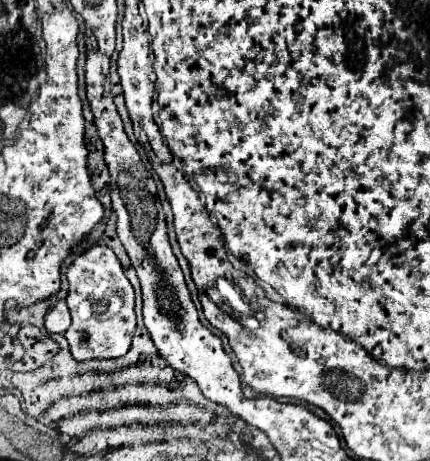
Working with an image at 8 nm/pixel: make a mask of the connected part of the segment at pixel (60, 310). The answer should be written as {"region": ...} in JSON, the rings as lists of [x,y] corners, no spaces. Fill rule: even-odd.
{"region":[[[58,302],[54,308],[48,310],[46,316],[46,330],[48,332],[56,332],[56,334],[64,334],[70,328],[70,310],[66,306],[66,302]]]}

